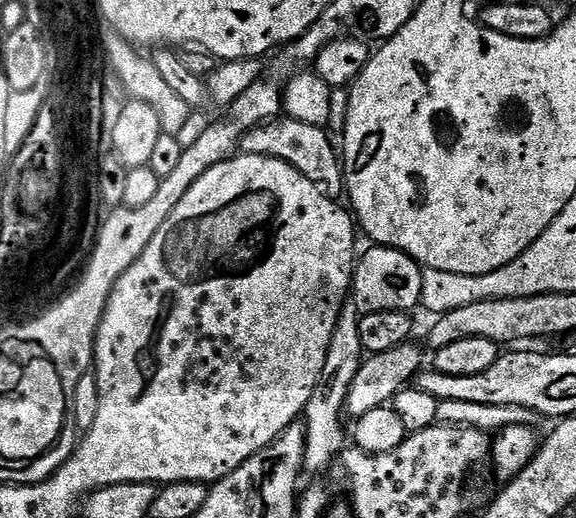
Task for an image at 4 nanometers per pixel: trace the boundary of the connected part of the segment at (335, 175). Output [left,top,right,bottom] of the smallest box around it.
[238,117,345,201]

